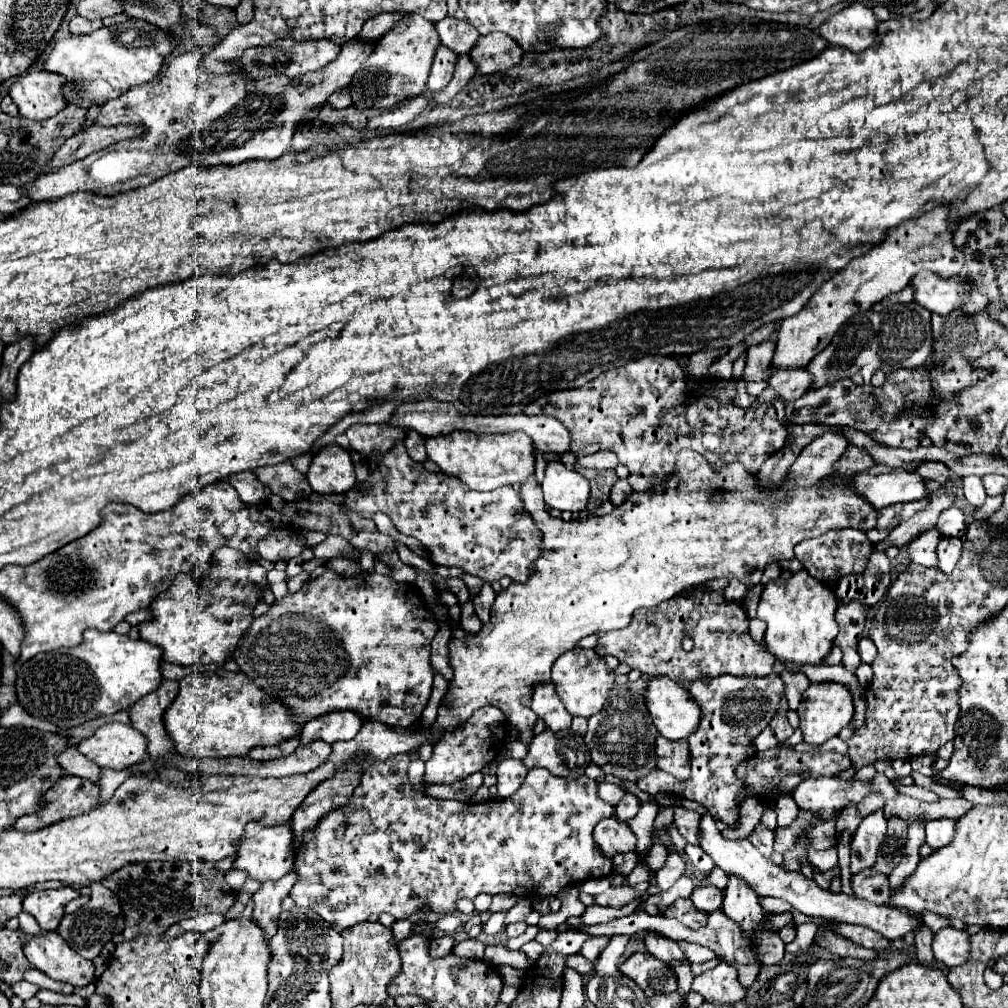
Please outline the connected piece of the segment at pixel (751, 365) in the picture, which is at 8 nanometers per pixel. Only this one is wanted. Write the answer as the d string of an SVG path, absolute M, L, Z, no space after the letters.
M775 336L773 340L769 340L769 344L759 344L757 348L749 348L747 350L747 364L745 370L741 374L743 382L759 382L759 380L767 380L769 378L769 360L773 358L773 348L775 348Z

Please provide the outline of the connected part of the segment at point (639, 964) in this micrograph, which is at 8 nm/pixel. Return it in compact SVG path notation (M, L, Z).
M637 952L629 956L621 964L621 972L625 972L625 976L635 980L647 996L653 996L657 992L667 994L677 990L677 976L673 974L671 966L647 952Z

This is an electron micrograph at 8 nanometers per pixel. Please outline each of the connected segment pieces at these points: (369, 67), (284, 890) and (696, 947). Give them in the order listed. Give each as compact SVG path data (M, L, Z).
M407 14L381 38L381 44L373 50L373 56L369 56L365 68L361 68L361 72L353 78L353 104L359 108L389 110L405 98L419 96L425 90L431 62L439 46L441 40L435 30L435 22L425 20L421 14Z
M293 872L285 874L279 880L267 880L263 882L261 890L253 894L253 914L251 920L261 926L265 940L269 942L277 934L279 926L279 914L281 914L281 902L289 894L291 886L295 884L297 876Z
M683 940L683 942L679 942L679 946L681 946L681 950L685 952L685 956L687 956L689 962L703 964L703 962L715 958L713 952L709 952L709 948L705 948L705 946L701 946L701 944L691 944L691 942Z

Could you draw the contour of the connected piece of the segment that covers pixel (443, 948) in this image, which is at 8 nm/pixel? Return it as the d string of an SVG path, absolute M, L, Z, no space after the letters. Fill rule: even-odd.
M445 934L445 936L441 936L441 938L431 940L431 952L433 952L433 956L447 956L447 954L451 952L453 944L455 944L453 936Z

